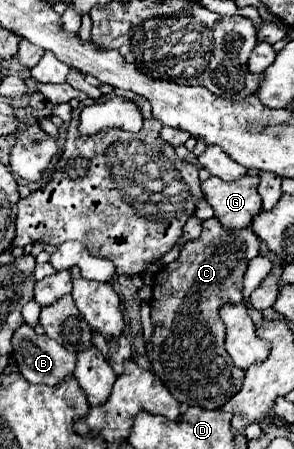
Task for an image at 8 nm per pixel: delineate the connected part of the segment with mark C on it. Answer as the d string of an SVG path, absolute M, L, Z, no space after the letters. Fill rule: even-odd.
M219 218L203 220L203 230L197 240L191 240L179 252L179 258L167 264L153 276L153 296L149 300L151 306L151 324L153 336L147 342L147 358L155 376L169 388L169 392L187 406L199 406L217 410L221 408L237 390L241 388L245 372L231 364L229 354L225 352L225 328L219 320L219 308L225 302L239 304L243 300L243 274L247 262L261 252L259 238L251 228L247 230L225 230L221 228Z

